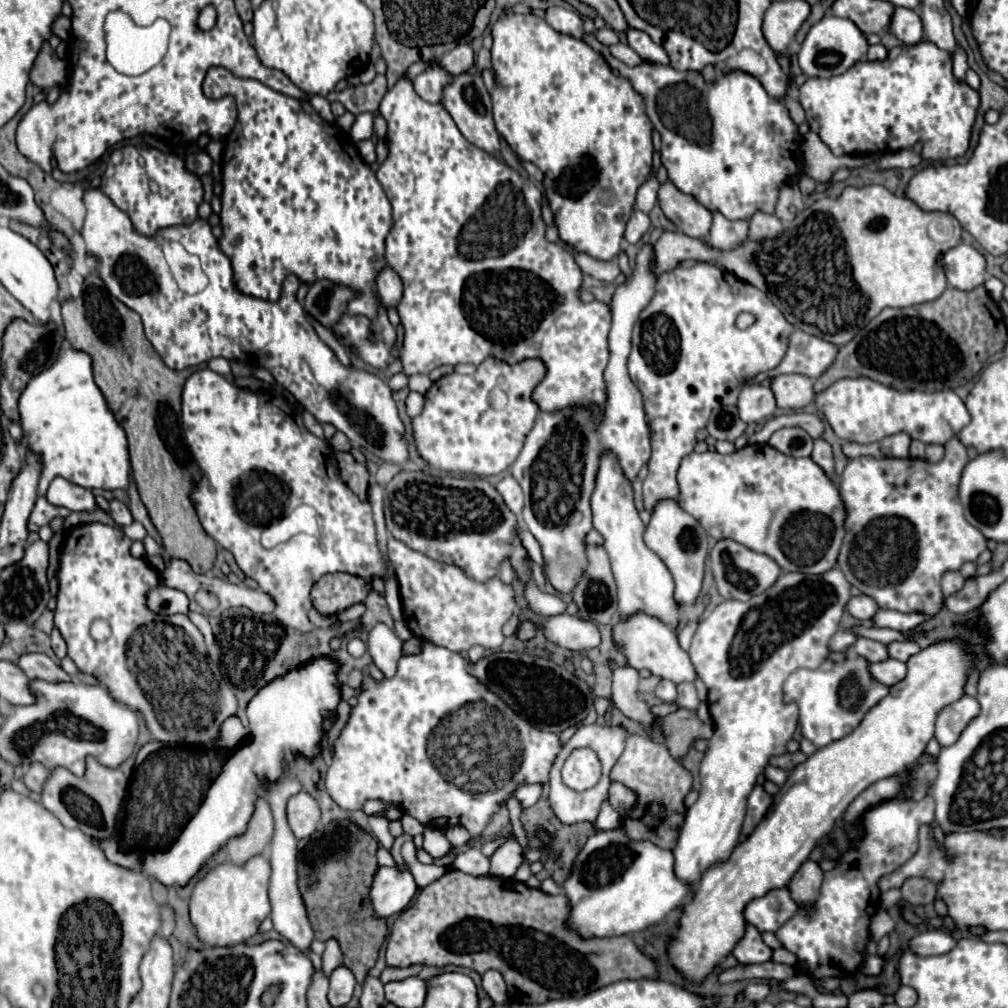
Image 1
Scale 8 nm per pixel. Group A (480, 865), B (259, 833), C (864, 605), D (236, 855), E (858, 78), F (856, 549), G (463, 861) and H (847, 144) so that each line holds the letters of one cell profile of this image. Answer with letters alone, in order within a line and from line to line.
A G
B D
C
E H
F

